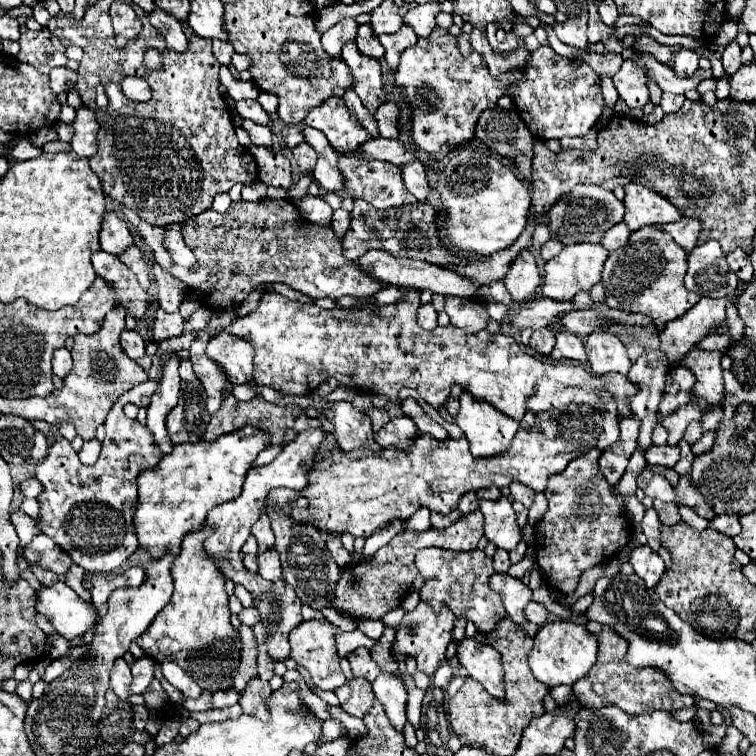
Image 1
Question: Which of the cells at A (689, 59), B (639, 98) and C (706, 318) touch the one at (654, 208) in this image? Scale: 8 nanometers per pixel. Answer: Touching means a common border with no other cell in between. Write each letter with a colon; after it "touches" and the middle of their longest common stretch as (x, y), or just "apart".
A: apart
B: apart
C: apart

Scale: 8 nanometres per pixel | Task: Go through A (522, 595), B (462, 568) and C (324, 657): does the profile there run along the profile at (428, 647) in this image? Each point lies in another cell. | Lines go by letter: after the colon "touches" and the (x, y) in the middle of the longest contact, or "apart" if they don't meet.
A: apart
B: touches (439, 607)
C: apart

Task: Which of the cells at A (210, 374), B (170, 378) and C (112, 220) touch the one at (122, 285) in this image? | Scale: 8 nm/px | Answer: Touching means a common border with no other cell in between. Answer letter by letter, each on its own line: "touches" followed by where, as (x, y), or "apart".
A: apart
B: apart
C: touches (109, 253)

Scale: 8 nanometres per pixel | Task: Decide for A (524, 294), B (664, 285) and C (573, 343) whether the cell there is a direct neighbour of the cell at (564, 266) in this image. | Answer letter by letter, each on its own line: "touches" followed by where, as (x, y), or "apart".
A: touches (542, 282)
B: touches (603, 266)
C: apart

